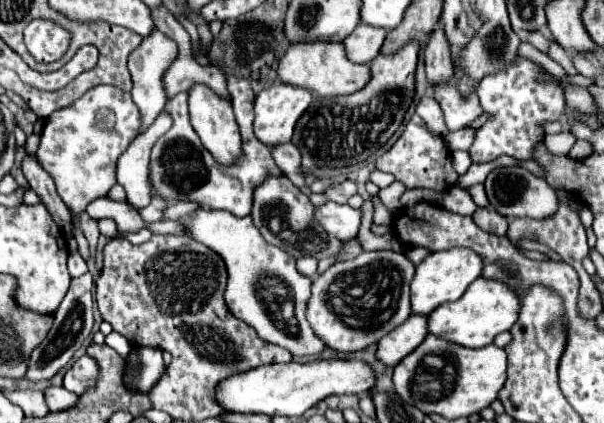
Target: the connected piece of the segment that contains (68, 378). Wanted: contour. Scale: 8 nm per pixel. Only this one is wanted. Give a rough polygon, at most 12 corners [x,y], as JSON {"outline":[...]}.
{"outline":[[84,354],[66,370],[62,386],[82,394],[94,386],[98,364]]}

